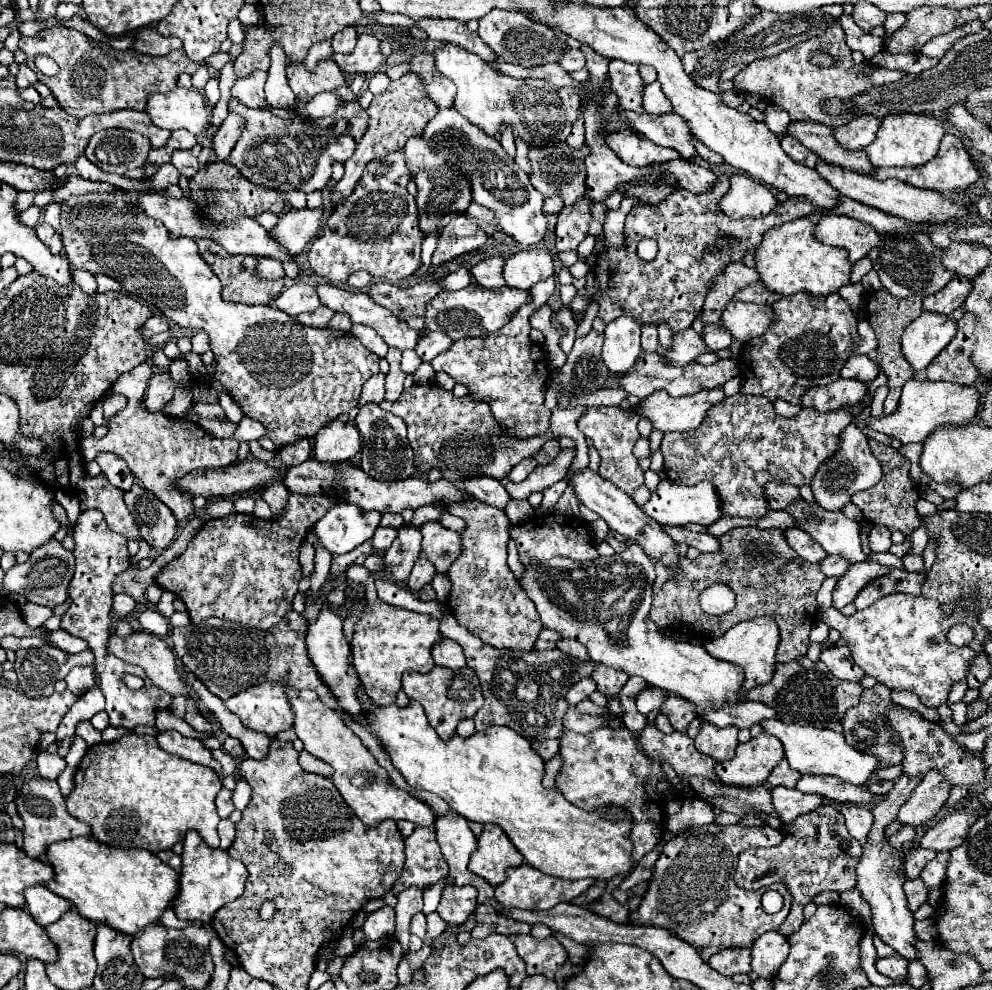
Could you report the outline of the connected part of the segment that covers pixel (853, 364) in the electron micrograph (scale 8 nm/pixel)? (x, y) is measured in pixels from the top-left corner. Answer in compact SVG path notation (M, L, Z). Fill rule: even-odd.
M855 355L841 369L841 377L859 379L859 381L865 381L865 383L871 383L877 375L879 375L879 367L869 355Z

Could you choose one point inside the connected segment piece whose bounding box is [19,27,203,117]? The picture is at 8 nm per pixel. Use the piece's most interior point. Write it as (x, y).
(93, 77)

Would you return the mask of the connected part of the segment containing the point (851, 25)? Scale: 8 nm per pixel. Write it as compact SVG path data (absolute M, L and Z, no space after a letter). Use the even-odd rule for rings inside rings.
M843 13L839 17L839 25L843 27L845 35L847 35L847 45L853 49L853 51L861 51L865 55L865 59L869 61L875 53L879 53L883 49L883 39L871 35L871 33L863 33L851 15Z

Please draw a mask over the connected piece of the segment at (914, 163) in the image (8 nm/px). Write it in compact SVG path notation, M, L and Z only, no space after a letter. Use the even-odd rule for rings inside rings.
M901 113L901 115L885 115L883 123L877 131L877 139L865 147L871 163L875 167L919 167L931 161L939 149L941 139L945 137L945 121L933 115L915 115L915 113Z

